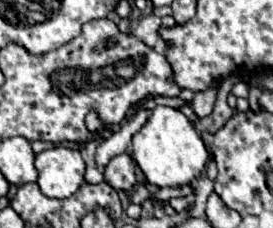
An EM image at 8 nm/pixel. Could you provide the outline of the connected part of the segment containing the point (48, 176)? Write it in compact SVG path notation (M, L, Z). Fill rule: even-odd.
M55 146L35 158L39 188L49 198L69 198L83 184L85 162L77 148Z

